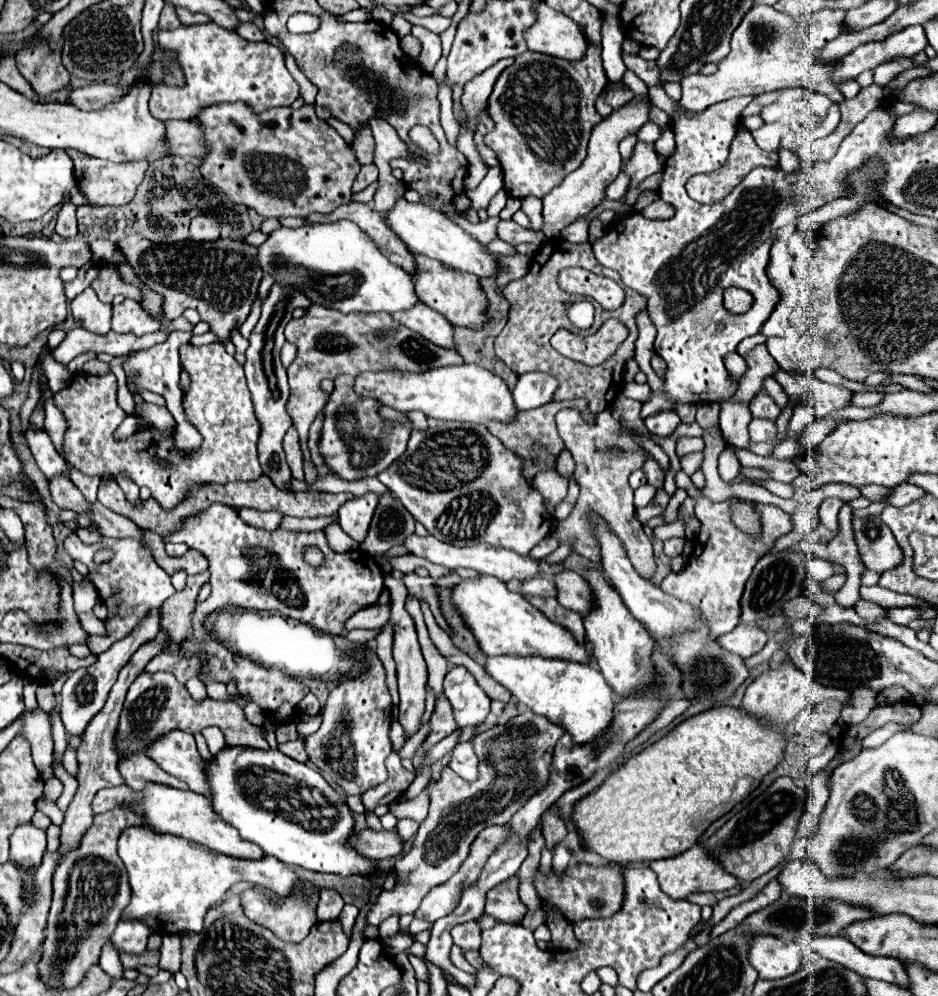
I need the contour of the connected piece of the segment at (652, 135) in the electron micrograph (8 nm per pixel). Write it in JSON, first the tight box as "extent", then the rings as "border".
{"extent":[638,120,662,143],"border":[[[649,120],[638,131],[638,139],[642,139],[642,141],[648,141],[648,143],[652,143],[652,141],[656,141],[656,139],[660,137],[661,131],[662,128]]]}

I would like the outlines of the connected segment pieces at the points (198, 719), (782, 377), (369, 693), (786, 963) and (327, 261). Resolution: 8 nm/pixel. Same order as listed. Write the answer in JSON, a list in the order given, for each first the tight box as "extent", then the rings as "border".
[{"extent":[116,673,268,757],"border":[[[140,673],[136,681],[130,685],[128,697],[124,701],[124,709],[120,715],[120,723],[116,729],[116,753],[118,757],[138,755],[148,749],[160,735],[166,735],[174,729],[200,733],[204,727],[220,727],[228,747],[252,747],[252,749],[266,749],[268,743],[262,737],[262,727],[254,727],[244,717],[244,711],[230,701],[212,701],[204,699],[202,703],[194,701],[184,685],[176,681],[170,673]]]},{"extent":[774,369,848,419],"border":[[[780,369],[778,373],[774,373],[774,377],[790,399],[798,397],[799,404],[812,405],[816,419],[824,419],[828,413],[844,409],[848,403],[848,389],[826,385],[818,381],[812,373],[792,375]]]},{"extent":[302,651,392,795],"border":[[[366,651],[366,659],[368,671],[360,679],[340,681],[340,685],[328,697],[320,729],[310,737],[302,737],[310,763],[346,795],[362,795],[366,789],[370,789],[370,785],[384,781],[384,777],[388,777],[384,761],[392,753],[392,743],[388,739],[392,701],[386,687],[386,673],[376,653]]]},{"extent":[750,937,802,979],"border":[[[754,937],[750,961],[760,979],[782,979],[802,967],[802,953],[794,941],[784,941],[778,937]]]},{"extent":[258,221,420,313],"border":[[[350,221],[304,225],[300,229],[280,227],[258,247],[258,257],[262,271],[272,275],[276,283],[292,285],[306,293],[312,303],[342,313],[396,313],[412,309],[420,301],[410,273],[390,263],[378,245]]]}]

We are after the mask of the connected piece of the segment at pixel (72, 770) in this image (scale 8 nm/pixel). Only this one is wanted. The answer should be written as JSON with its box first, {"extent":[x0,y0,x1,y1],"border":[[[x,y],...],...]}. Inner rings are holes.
{"extent":[63,745,78,776],"border":[[[70,745],[67,746],[63,757],[63,766],[66,771],[72,776],[76,776],[78,772],[78,761],[76,758],[76,750],[74,750]]]}

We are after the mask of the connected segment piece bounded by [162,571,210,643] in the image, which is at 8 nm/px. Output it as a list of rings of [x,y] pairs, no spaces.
[[[204,571],[200,575],[188,577],[188,585],[184,591],[174,593],[162,605],[162,629],[172,633],[172,643],[182,643],[192,629],[192,611],[196,607],[198,591],[204,583],[210,581],[210,573]]]

